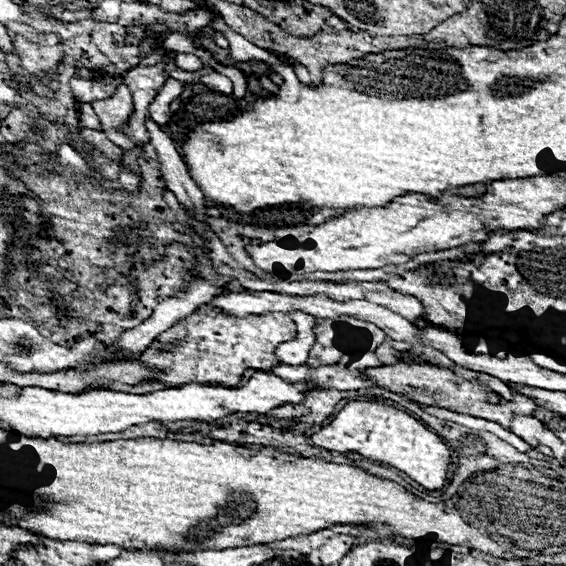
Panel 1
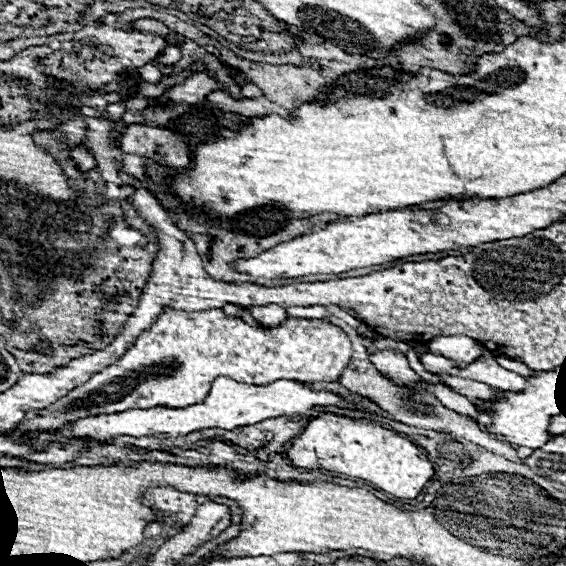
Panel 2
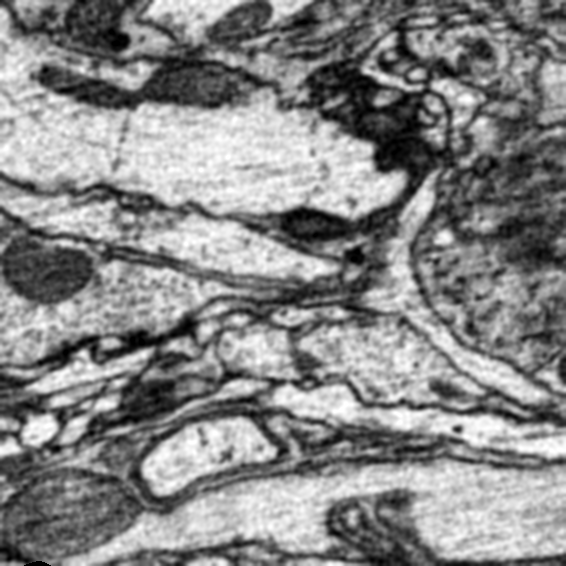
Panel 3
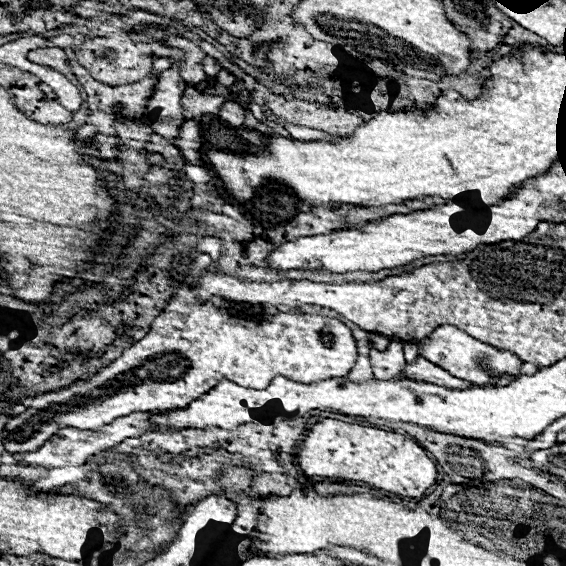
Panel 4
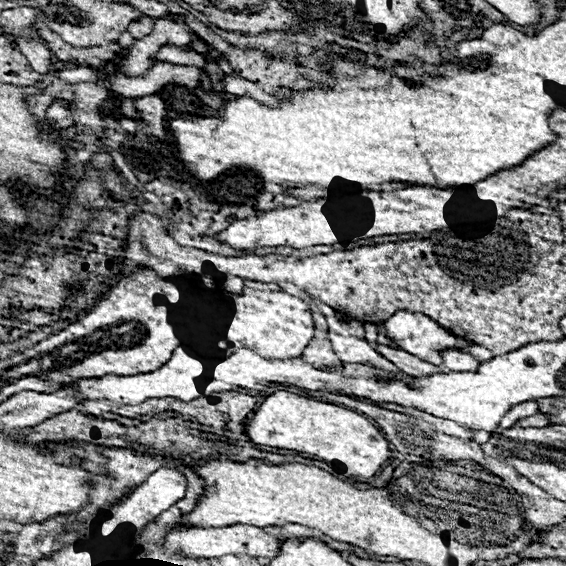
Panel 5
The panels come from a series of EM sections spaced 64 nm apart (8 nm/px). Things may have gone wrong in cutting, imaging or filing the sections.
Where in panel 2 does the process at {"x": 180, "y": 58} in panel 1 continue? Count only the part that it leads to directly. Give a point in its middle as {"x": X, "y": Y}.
{"x": 150, "y": 73}

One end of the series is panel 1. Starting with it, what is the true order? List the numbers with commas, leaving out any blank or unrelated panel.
1, 3, 2, 5, 4

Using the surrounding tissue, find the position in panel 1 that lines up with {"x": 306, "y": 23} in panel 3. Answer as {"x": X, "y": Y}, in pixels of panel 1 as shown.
{"x": 304, "y": 11}

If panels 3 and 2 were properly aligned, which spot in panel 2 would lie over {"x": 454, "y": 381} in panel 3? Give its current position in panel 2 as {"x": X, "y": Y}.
{"x": 111, "y": 381}

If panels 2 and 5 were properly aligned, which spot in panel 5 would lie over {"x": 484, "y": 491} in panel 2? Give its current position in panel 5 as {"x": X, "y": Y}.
{"x": 437, "y": 474}

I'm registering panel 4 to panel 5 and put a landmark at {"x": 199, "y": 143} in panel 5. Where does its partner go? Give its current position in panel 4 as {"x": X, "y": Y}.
{"x": 230, "y": 172}

